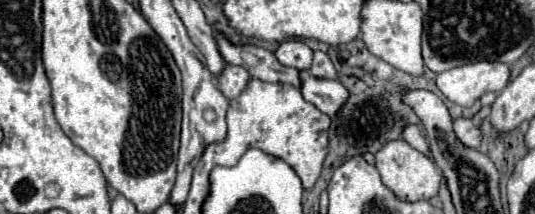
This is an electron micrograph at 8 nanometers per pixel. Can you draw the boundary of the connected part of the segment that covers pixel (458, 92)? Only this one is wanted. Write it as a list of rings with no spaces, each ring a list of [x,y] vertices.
[[[468,63],[454,67],[436,77],[436,87],[446,99],[460,107],[472,107],[484,93],[500,93],[510,77],[510,67],[504,63]]]

